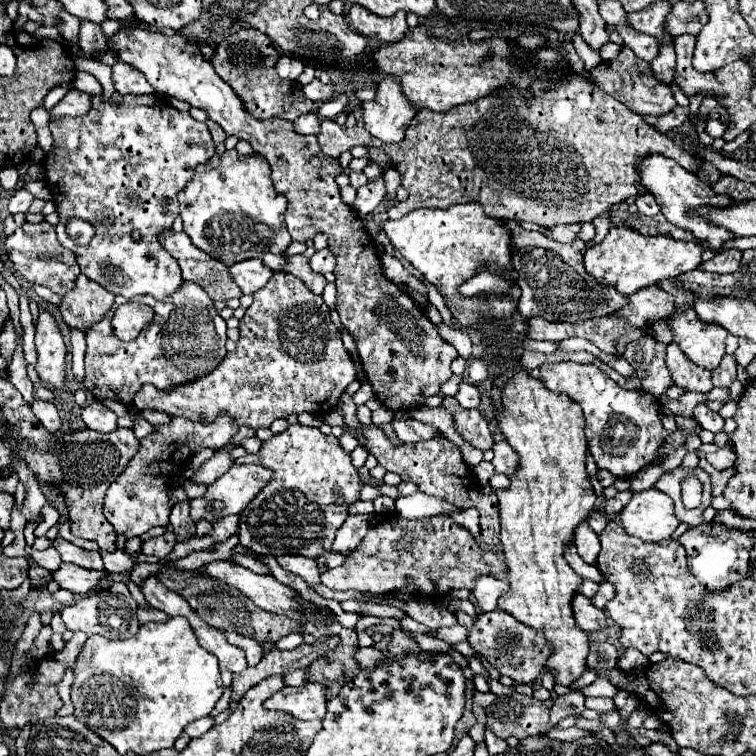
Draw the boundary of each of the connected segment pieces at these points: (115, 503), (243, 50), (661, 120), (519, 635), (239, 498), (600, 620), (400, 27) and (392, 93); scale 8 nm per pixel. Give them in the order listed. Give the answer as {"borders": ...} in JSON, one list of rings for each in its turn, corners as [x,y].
{"borders":[[[[219,416],[213,424],[197,424],[191,420],[173,418],[169,426],[159,426],[151,436],[141,438],[139,452],[105,492],[103,514],[113,524],[115,532],[131,538],[141,536],[155,526],[167,526],[171,510],[167,492],[173,476],[177,476],[187,466],[187,460],[195,452],[203,448],[227,446],[235,432],[237,424],[233,424],[227,416]]],[[[249,28],[249,30],[239,30],[235,34],[229,34],[223,42],[213,52],[211,64],[215,72],[235,90],[235,94],[243,100],[245,108],[255,116],[255,118],[269,118],[269,116],[279,116],[283,120],[297,120],[301,114],[311,112],[313,102],[307,100],[301,92],[301,88],[293,88],[291,82],[277,78],[275,72],[275,62],[279,58],[279,52],[273,48],[269,36],[263,32]]],[[[675,106],[671,112],[667,112],[663,116],[657,116],[657,118],[653,118],[653,116],[645,118],[645,122],[649,126],[653,126],[655,130],[659,130],[663,134],[667,134],[673,128],[679,128],[687,120],[689,120],[689,108],[683,108],[683,106]]],[[[503,610],[481,612],[473,628],[469,630],[467,640],[477,654],[481,654],[491,666],[495,666],[501,674],[513,678],[517,684],[529,684],[535,678],[539,678],[543,672],[543,664],[551,654],[551,648],[541,632],[513,620],[513,616],[509,616]]],[[[233,464],[233,468],[229,468],[229,472],[225,472],[225,476],[221,476],[211,486],[207,486],[207,492],[203,494],[203,498],[191,500],[193,522],[197,522],[199,518],[205,518],[205,520],[213,522],[213,520],[225,518],[229,514],[241,514],[245,510],[245,506],[259,494],[259,490],[269,482],[269,478],[273,478],[273,472],[269,472],[269,468],[265,468],[265,466]]],[[[579,592],[573,598],[573,616],[577,620],[577,626],[585,632],[601,630],[607,626],[607,616],[603,610],[599,610],[589,598],[581,596]]],[[[351,6],[349,20],[351,20],[351,26],[359,34],[363,34],[371,40],[385,42],[385,44],[403,40],[405,32],[407,32],[405,12],[397,12],[391,18],[381,18],[381,16],[373,16],[373,12],[365,12],[365,8],[361,8],[361,6]]],[[[385,76],[377,84],[377,94],[371,102],[363,104],[365,128],[385,144],[401,142],[405,130],[417,110],[401,92],[401,82],[395,76]]]]}

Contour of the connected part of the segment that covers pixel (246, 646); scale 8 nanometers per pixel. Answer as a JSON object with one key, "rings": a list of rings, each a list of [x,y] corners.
{"rings":[[[231,631],[222,632],[229,641],[229,643],[245,650],[247,664],[249,667],[257,665],[263,658],[263,649],[256,640],[244,637]]]}

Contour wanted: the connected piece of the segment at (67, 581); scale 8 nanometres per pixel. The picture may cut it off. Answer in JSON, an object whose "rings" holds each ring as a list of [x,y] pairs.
{"rings":[[[61,564],[59,570],[53,572],[53,580],[73,592],[73,594],[87,594],[95,588],[99,588],[99,578],[103,576],[103,572],[95,572],[95,570],[87,570],[75,564]]]}

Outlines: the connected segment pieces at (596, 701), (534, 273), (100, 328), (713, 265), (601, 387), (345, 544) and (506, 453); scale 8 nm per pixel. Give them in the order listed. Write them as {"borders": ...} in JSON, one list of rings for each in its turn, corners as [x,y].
{"borders":[[[[587,698],[587,700],[585,700],[585,706],[587,706],[587,708],[593,708],[593,710],[605,712],[605,710],[611,710],[615,704],[613,704],[611,698]]],[[[509,220],[509,230],[513,232],[513,268],[517,274],[517,284],[521,288],[519,312],[525,318],[539,316],[549,322],[577,322],[581,318],[595,318],[617,312],[627,296],[621,296],[615,288],[601,288],[583,266],[585,244],[581,240],[573,244],[553,242],[541,232],[527,232],[517,222]]],[[[191,282],[181,284],[179,292],[171,298],[157,302],[153,322],[133,342],[123,342],[113,334],[111,318],[113,310],[109,310],[105,320],[99,320],[87,332],[83,388],[97,400],[117,400],[131,406],[133,396],[143,384],[153,384],[169,392],[169,388],[177,388],[177,384],[187,384],[207,376],[227,354],[225,320],[217,314],[213,300],[201,292],[201,286]]],[[[725,250],[725,252],[717,252],[713,256],[713,260],[703,262],[699,268],[707,270],[707,272],[715,272],[715,274],[729,274],[739,268],[739,262],[741,262],[739,250]]],[[[547,362],[541,366],[539,378],[549,390],[567,392],[581,404],[589,452],[601,470],[609,470],[617,478],[629,478],[643,466],[651,464],[657,456],[659,446],[669,436],[661,424],[661,404],[655,396],[643,390],[623,390],[595,364]]],[[[369,514],[349,516],[345,520],[345,524],[337,530],[337,536],[335,536],[335,542],[333,542],[333,550],[349,554],[351,550],[357,548],[357,544],[361,542],[361,538],[365,536],[367,530],[369,530]]],[[[499,440],[499,442],[493,442],[493,448],[495,452],[495,458],[493,458],[493,466],[497,472],[503,472],[507,476],[511,476],[519,464],[519,456],[517,452],[513,452],[513,448],[505,442],[505,440]]]]}

